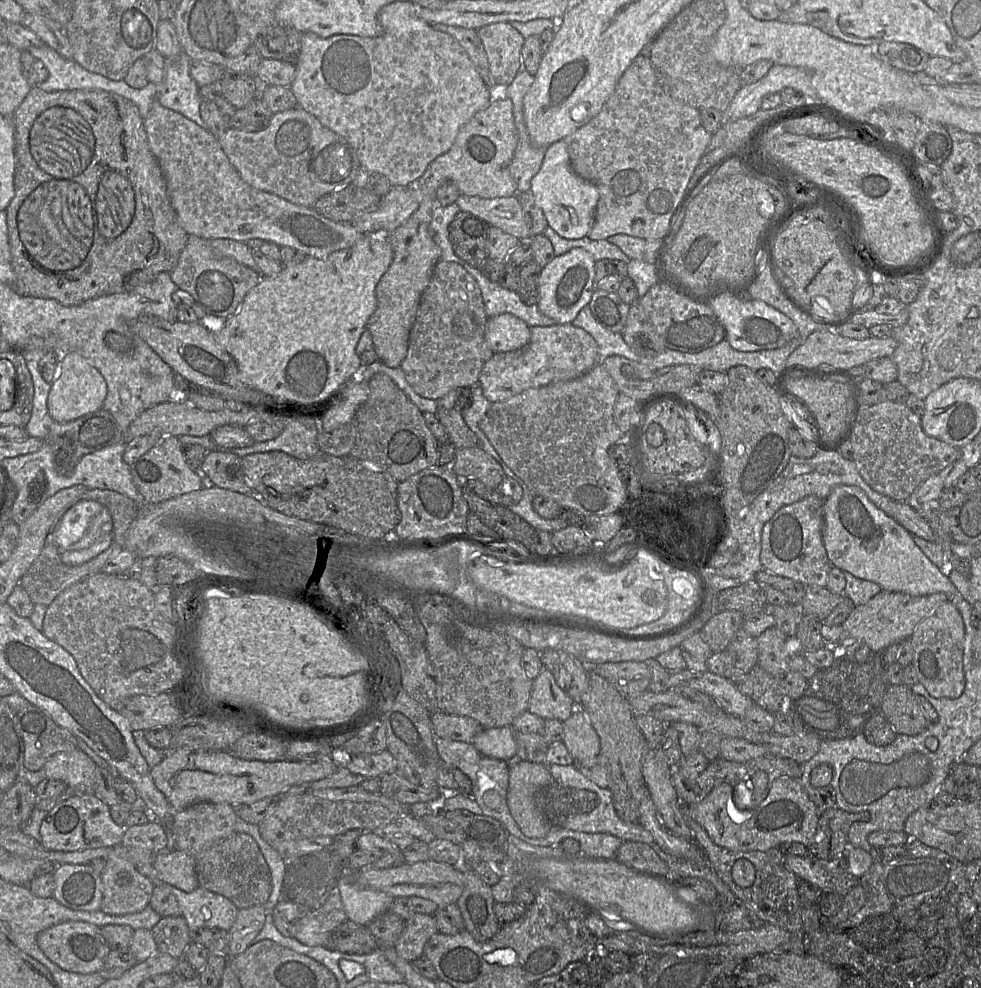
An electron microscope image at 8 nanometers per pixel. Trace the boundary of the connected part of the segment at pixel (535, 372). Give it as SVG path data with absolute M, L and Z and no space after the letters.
M572 323L531 326L529 342L514 351L494 353L482 367L478 384L484 396L494 403L528 388L578 378L601 361L596 340L582 328Z

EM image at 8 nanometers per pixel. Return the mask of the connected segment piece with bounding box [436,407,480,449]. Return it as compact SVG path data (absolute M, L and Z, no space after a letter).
M438 407L437 418L444 426L448 439L458 448L480 447L477 435L466 424L461 410Z

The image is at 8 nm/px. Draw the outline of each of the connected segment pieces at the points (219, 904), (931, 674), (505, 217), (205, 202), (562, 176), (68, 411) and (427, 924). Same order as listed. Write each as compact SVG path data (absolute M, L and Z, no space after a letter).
M156 872L154 885L165 886L178 900L181 916L186 920L190 930L199 928L220 928L229 931L236 921L238 908L226 897L198 887L191 893L186 893L165 882L162 882Z
M954 601L942 603L932 614L924 618L915 628L909 640L914 657L913 668L919 683L935 698L958 698L965 689L963 670L963 641L965 625Z
M461 194L457 199L460 211L469 212L485 220L520 241L529 241L530 230L525 222L522 206L517 196L493 199Z
M154 99L144 127L153 155L164 176L167 192L178 221L189 236L203 239L232 239L247 242L261 239L291 247L306 256L325 258L332 252L353 246L362 235L351 223L335 222L314 210L289 202L275 194L255 189L243 181L239 172L223 152L218 139L206 128L199 126L182 114L163 107Z
M559 140L551 144L539 172L532 178L531 191L550 226L566 239L580 239L589 234L594 223L594 213L599 201L596 186L579 177L572 169L567 144Z
M77 352L60 357L59 371L51 383L48 411L55 422L68 422L102 408L107 395L107 383L102 374Z
M415 913L406 921L394 948L399 957L412 962L423 956L426 942L436 933L438 930L434 915Z

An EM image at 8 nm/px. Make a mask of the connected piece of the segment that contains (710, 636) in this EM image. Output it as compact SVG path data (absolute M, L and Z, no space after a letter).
M736 610L719 611L701 629L701 637L712 653L724 651L744 621L744 616Z

